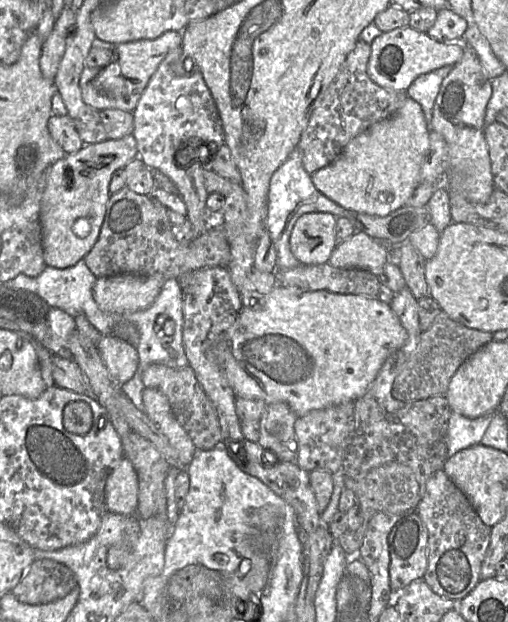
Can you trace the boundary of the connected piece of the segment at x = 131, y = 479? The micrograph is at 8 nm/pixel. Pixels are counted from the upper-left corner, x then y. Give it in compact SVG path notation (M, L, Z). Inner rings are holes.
M122 457L108 474L104 495L108 512L125 516L136 515L138 477L132 463L126 457Z

